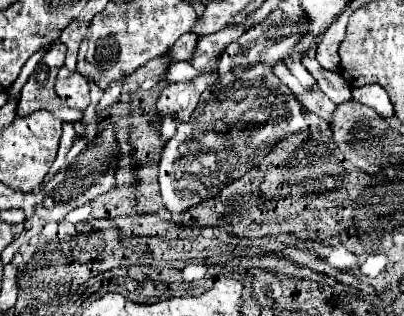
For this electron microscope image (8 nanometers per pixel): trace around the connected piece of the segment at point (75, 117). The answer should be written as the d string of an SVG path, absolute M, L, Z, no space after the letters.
M56 42L22 88L20 116L28 116L36 110L48 110L64 122L80 121L82 111L70 110L68 106L58 104L58 94L54 92L56 74L64 66L64 58L66 58L66 46L62 42Z

